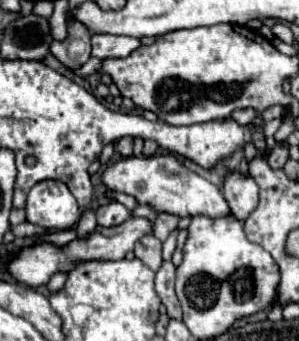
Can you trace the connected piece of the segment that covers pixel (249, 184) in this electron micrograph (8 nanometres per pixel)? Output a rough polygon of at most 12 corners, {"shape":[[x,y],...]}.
{"shape":[[240,169],[224,175],[222,195],[246,221],[260,187]]}

